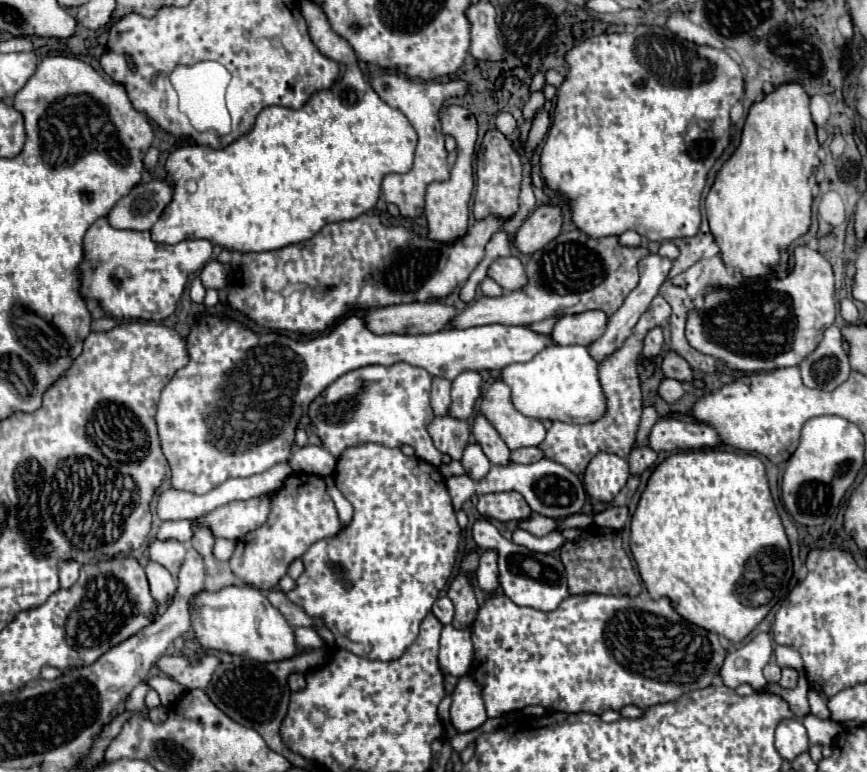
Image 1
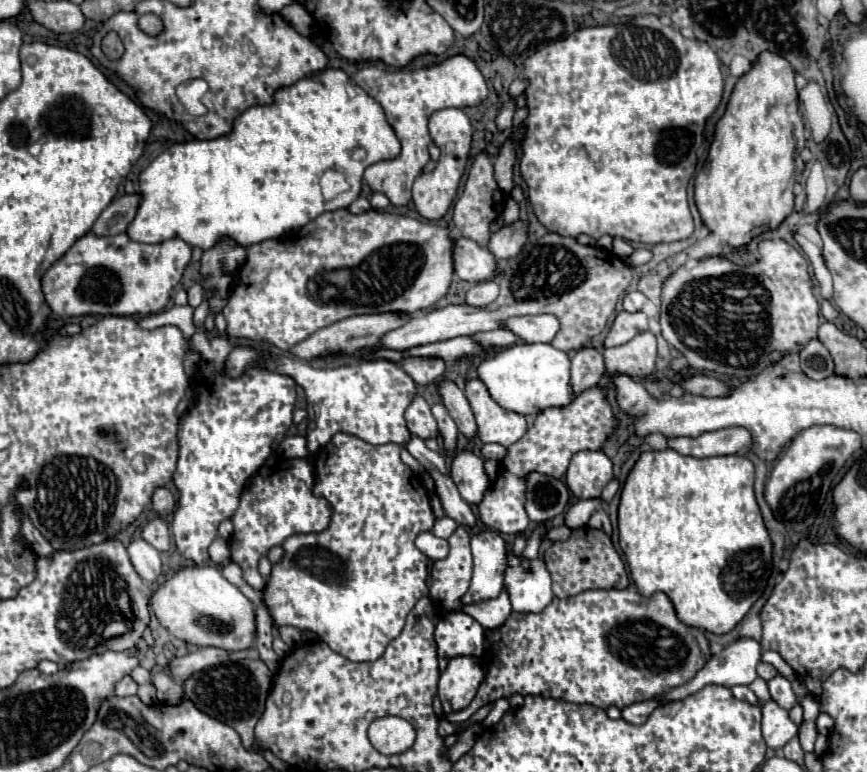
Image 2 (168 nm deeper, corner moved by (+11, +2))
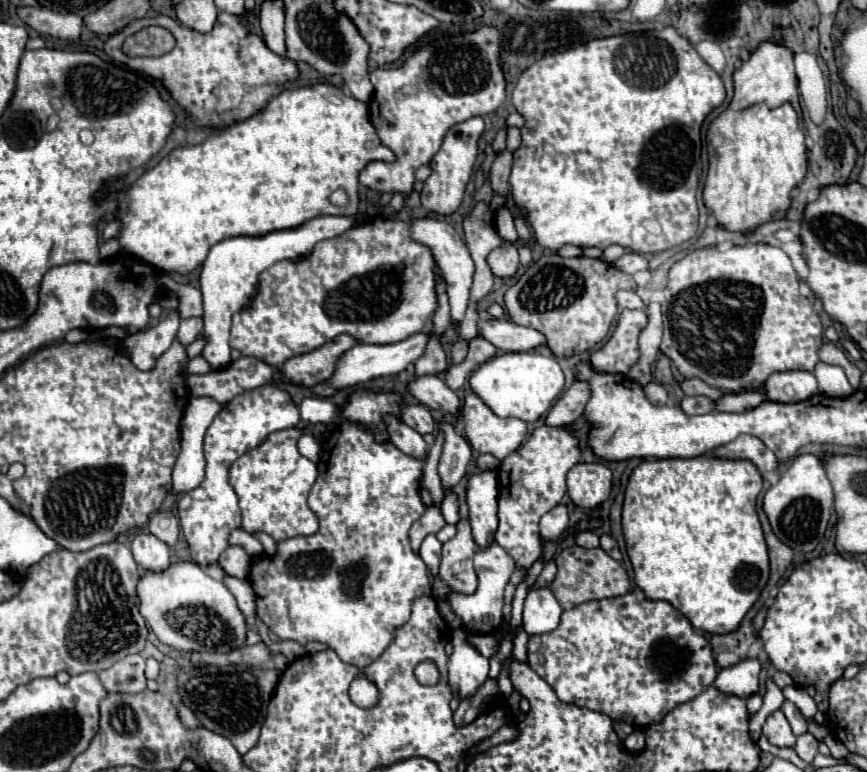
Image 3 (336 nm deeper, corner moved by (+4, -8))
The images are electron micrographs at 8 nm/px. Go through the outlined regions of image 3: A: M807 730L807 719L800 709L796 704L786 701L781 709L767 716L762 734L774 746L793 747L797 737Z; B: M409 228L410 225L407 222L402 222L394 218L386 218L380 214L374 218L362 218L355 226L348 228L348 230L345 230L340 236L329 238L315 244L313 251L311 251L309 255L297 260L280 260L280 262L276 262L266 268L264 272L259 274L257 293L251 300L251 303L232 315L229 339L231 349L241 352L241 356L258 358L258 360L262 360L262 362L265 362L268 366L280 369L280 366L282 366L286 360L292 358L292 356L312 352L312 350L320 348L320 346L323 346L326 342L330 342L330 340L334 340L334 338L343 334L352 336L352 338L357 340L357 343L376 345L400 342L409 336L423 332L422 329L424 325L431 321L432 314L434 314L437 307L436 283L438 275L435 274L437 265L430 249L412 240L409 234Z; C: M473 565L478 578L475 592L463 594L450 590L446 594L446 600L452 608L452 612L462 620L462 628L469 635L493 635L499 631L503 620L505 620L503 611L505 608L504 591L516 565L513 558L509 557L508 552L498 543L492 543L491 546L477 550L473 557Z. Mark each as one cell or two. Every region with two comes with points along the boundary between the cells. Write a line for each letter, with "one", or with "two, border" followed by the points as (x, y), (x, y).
A: two, border (781, 708), (788, 725), (797, 736)
B: one
C: one

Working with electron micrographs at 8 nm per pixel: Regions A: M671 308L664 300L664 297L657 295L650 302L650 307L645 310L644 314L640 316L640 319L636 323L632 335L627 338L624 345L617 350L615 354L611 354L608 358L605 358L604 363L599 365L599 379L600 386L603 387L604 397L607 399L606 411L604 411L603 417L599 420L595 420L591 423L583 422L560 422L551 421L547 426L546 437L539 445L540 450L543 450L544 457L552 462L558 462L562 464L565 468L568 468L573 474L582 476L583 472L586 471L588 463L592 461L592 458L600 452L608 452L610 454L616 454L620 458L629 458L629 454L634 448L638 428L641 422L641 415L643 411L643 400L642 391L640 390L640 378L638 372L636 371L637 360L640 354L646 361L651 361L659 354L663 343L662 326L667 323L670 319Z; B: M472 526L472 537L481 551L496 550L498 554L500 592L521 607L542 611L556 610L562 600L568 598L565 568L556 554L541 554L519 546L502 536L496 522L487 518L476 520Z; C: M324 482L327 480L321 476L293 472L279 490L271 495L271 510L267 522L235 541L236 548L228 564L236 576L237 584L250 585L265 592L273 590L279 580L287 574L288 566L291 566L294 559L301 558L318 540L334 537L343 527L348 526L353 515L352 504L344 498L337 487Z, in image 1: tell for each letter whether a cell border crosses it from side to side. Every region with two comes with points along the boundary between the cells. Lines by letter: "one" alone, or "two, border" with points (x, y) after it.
A: two, border (661, 327), (656, 325), (644, 335), (642, 353)
B: one
C: two, border (328, 485), (326, 490), (335, 506), (338, 522), (342, 527)

